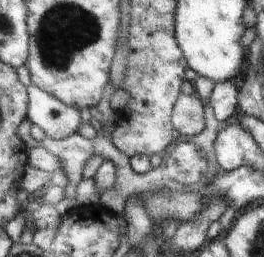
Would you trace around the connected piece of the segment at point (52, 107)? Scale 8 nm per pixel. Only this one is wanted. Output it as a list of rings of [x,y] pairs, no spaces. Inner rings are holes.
[[[33,83],[29,87],[30,111],[28,118],[37,124],[53,140],[64,140],[79,131],[82,111],[68,105]]]

